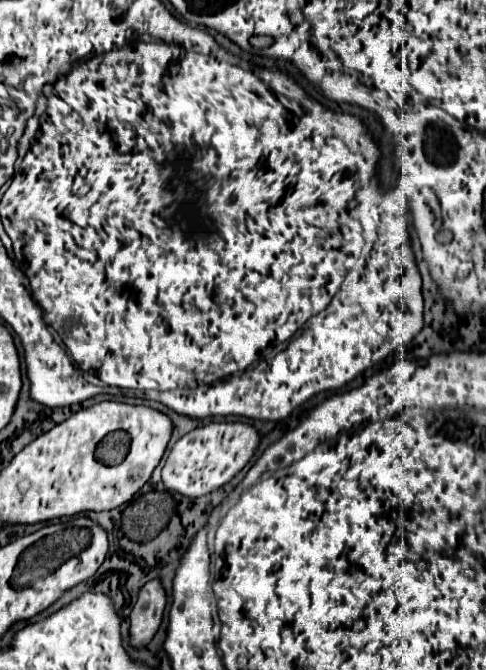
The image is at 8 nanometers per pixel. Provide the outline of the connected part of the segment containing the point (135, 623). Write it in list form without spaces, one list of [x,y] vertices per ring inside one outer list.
[[[158,579],[148,581],[138,595],[136,605],[130,613],[130,647],[142,649],[162,623],[162,613],[166,607],[166,593]]]

